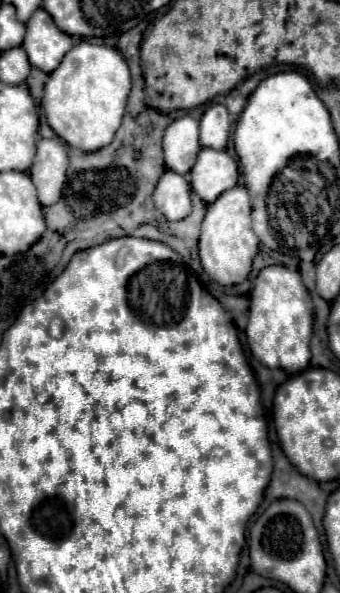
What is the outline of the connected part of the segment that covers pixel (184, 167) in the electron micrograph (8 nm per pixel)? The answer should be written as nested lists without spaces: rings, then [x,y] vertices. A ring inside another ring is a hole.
[[[184,115],[170,123],[164,133],[162,147],[166,167],[180,175],[186,175],[194,167],[196,157],[202,149],[198,141],[198,121],[190,115]]]

